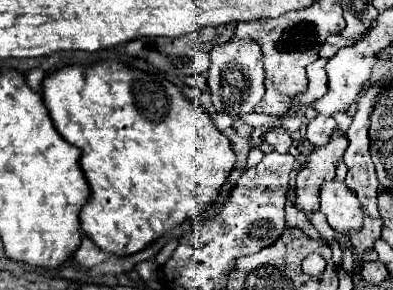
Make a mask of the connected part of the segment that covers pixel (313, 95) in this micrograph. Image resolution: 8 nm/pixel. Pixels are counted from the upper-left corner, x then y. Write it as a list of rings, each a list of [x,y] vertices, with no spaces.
[[[319,59],[319,61],[314,61],[307,66],[307,91],[295,96],[291,100],[291,107],[311,105],[313,101],[321,99],[321,97],[327,93],[327,74],[324,69],[326,63],[327,61]]]

